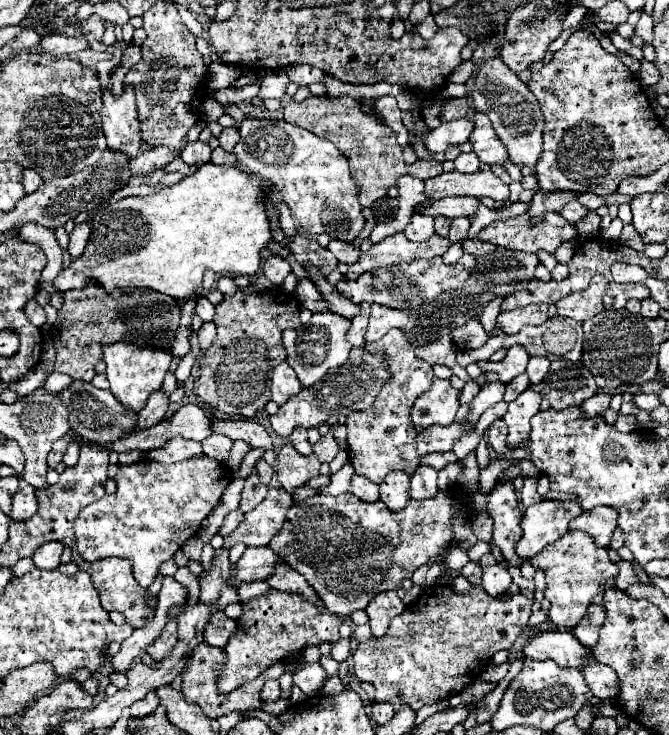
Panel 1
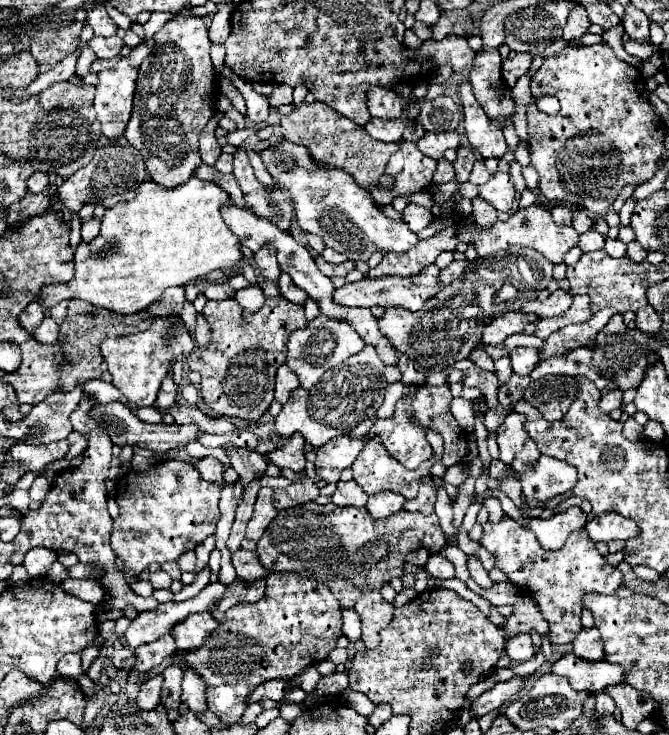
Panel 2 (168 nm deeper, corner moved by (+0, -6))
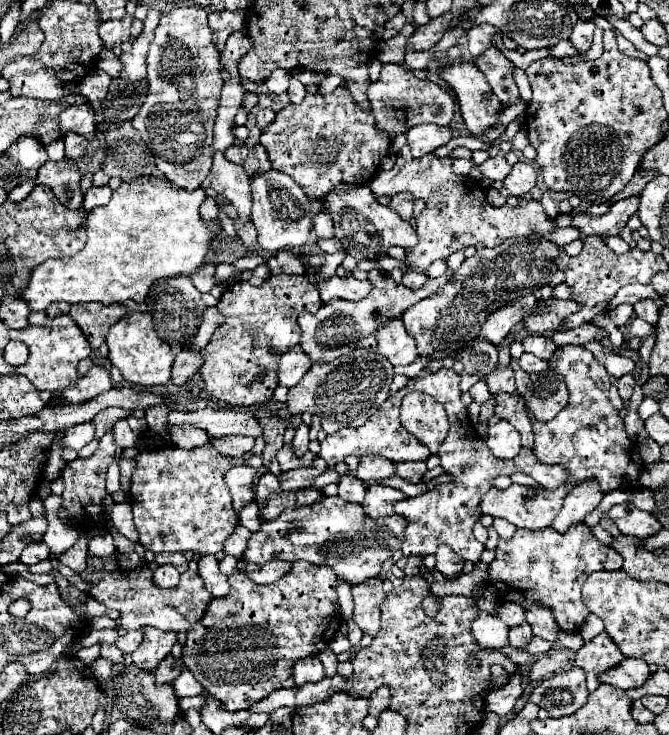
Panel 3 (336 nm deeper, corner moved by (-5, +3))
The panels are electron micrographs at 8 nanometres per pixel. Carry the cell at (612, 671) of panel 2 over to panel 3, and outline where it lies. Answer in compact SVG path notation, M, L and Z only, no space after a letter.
M625 658L621 660L621 666L615 666L613 670L605 670L605 674L599 674L599 682L617 686L617 688L637 688L651 676L649 666L643 660Z

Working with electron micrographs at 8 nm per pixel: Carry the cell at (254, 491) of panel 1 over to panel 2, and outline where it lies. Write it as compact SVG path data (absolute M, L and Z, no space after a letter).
M234 447L232 451L226 449L226 453L228 453L230 461L232 461L232 467L238 471L238 475L244 475L244 479L240 477L240 483L242 483L244 487L252 481L252 477L254 477L258 471L264 473L266 467L268 467L268 463L264 461L264 457L262 457L258 451L248 451L248 449L238 449L238 447Z

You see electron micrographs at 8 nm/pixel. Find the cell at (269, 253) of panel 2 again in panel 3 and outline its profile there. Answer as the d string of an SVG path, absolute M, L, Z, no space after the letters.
M269 170L263 174L251 176L251 192L253 192L253 212L251 220L259 232L259 246L269 254L277 254L277 250L287 250L301 246L309 240L311 232L311 208L307 194L289 178L285 172Z

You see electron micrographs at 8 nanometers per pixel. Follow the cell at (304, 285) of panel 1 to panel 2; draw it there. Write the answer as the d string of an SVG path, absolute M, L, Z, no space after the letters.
M282 271L280 277L278 277L278 289L280 289L280 295L282 295L282 297L286 297L288 301L298 303L298 305L302 305L302 303L306 301L306 297L308 297L306 291L300 289L300 287L296 287L296 285L292 283L290 275L286 275L284 271Z

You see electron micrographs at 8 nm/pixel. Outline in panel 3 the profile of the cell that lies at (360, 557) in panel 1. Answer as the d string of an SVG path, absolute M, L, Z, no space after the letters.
M323 496L309 506L285 510L275 520L265 520L261 530L251 534L243 560L257 564L265 564L269 560L307 560L317 566L327 564L333 568L337 578L355 586L367 578L379 576L383 562L401 548L403 534L405 518L401 518L401 514L375 520L365 514L361 504L345 502L339 496Z

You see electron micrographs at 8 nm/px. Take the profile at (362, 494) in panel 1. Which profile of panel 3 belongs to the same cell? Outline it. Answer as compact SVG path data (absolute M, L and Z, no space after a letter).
M347 472L339 482L339 496L347 502L363 502L365 498L365 484L351 472Z

